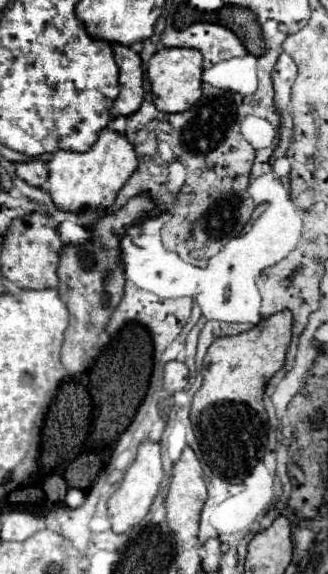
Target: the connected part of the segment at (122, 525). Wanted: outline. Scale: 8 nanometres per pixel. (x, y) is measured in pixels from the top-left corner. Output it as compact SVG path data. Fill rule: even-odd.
M158 442L140 444L136 460L126 470L116 492L108 498L108 516L110 516L110 522L112 522L112 530L116 534L128 532L132 526L136 526L148 514L150 504L152 504L154 496L158 494L162 476L164 476L164 470L162 470L162 462L160 462L160 444Z

